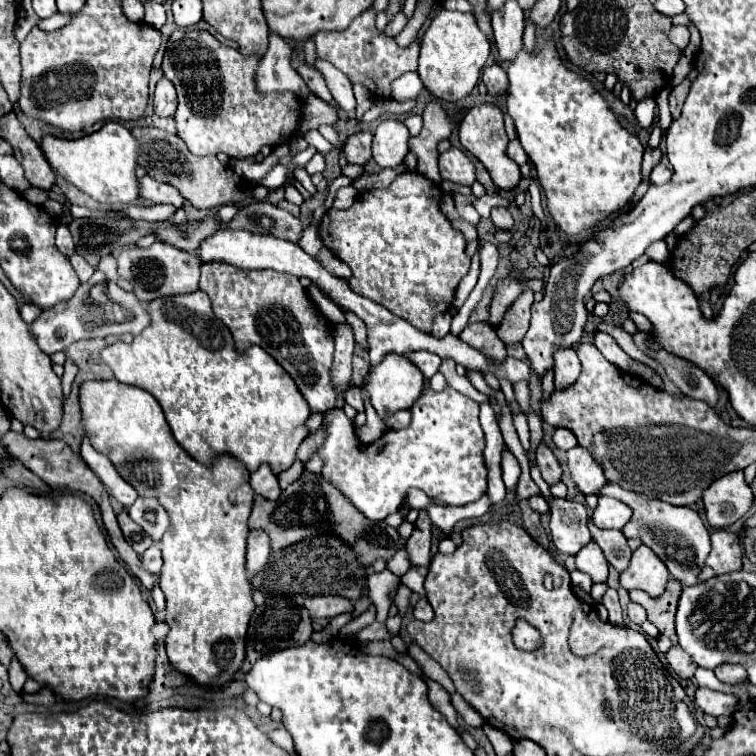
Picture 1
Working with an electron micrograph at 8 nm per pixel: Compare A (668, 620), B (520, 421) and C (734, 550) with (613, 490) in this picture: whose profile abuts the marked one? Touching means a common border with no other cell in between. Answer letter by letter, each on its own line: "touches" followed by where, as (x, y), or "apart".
A: touches (676, 581)
B: apart
C: touches (710, 548)

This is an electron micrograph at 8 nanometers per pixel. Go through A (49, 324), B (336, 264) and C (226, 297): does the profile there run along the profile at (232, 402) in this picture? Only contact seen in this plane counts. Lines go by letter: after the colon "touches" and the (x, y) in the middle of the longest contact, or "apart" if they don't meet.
A: touches (149, 318)
B: apart
C: touches (256, 345)

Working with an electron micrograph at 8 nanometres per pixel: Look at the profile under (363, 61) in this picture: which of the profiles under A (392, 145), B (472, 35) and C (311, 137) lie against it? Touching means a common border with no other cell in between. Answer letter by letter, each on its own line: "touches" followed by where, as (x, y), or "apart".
A: apart
B: touches (417, 57)
C: apart

